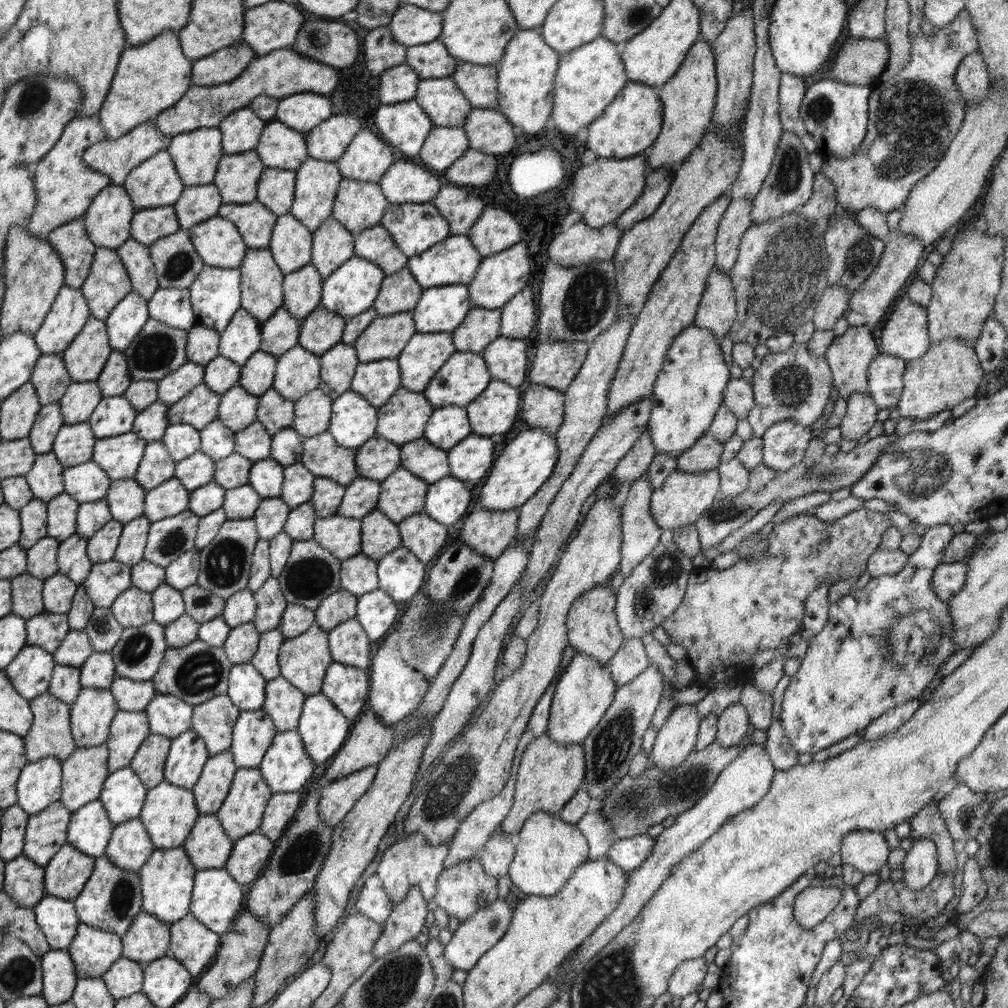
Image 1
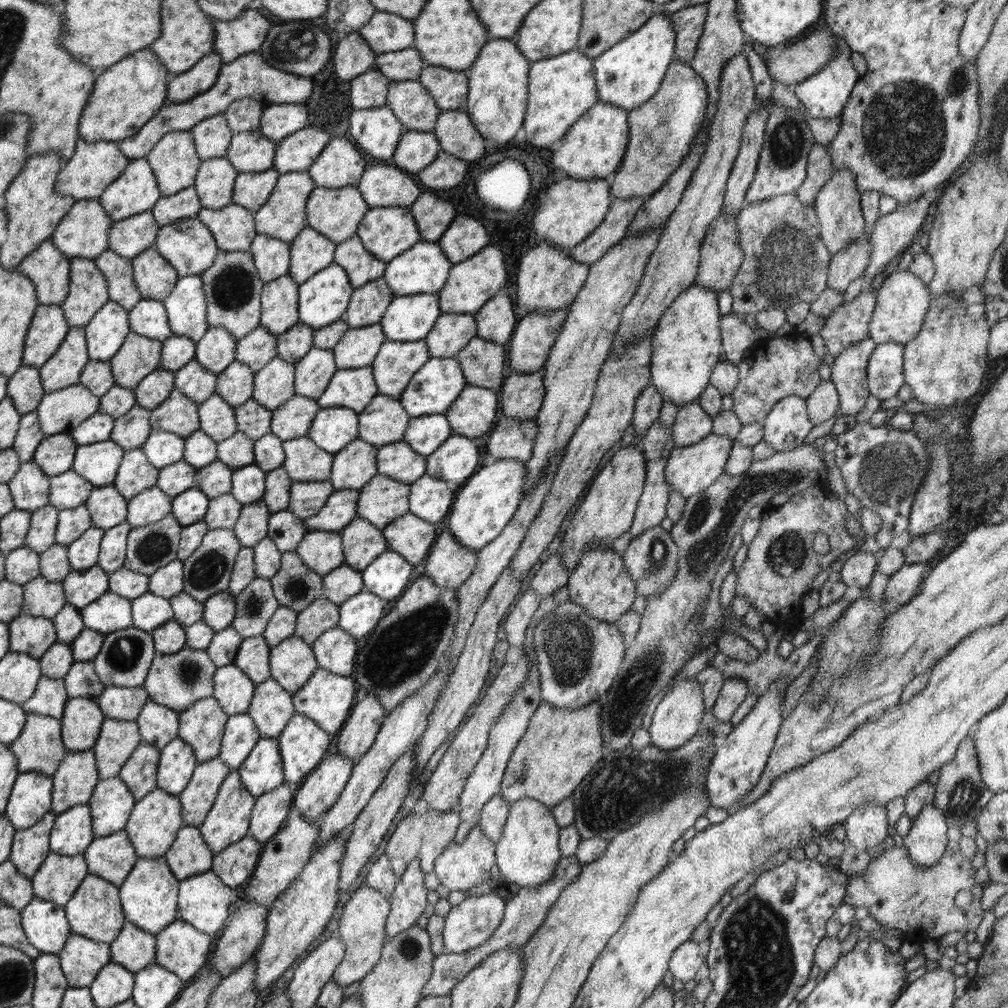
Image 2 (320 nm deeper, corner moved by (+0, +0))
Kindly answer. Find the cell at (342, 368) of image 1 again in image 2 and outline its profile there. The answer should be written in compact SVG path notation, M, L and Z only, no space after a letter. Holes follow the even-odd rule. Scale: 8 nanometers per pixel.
M312 347L295 363L295 394L317 400L336 372L331 349Z

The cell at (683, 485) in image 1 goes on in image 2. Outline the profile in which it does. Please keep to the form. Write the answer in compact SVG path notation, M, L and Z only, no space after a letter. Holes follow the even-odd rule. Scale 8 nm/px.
M712 432L696 444L672 449L665 466L665 478L671 491L678 491L687 500L688 497L706 490L716 478L725 472L732 444L733 441L730 438L718 436Z

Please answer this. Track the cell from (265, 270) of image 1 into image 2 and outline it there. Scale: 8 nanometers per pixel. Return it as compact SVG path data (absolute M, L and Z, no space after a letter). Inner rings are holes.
M218 251L212 266L203 270L200 275L206 297L207 323L210 327L221 326L236 340L240 340L260 325L260 298L264 283L260 280L252 253Z

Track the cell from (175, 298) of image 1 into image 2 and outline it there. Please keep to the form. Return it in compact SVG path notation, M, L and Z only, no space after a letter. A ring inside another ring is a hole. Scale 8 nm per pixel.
M141 300L128 311L130 330L163 341L173 334L162 301Z

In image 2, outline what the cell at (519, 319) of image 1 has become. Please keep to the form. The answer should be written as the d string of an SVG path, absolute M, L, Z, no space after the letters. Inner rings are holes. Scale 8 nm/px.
M496 294L473 315L478 337L500 345L509 341L516 326L516 316L508 296Z

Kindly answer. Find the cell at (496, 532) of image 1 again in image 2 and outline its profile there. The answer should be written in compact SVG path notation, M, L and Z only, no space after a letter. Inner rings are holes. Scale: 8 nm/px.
M446 528L437 536L427 554L425 571L442 588L459 587L475 569L477 552L463 546Z

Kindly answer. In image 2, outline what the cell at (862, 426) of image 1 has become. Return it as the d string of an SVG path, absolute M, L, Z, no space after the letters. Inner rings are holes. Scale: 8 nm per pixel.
M868 337L852 346L844 347L834 357L831 381L839 394L842 415L855 415L868 399L867 364L877 344Z

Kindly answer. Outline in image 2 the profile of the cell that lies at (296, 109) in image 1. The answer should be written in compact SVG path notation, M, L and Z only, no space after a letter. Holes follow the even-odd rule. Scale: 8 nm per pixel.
M304 103L266 105L259 131L272 141L279 141L312 123Z

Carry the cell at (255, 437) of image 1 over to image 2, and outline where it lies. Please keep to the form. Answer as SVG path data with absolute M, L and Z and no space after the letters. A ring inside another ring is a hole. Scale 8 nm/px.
M242 432L217 443L217 459L232 469L237 469L254 462L254 441Z

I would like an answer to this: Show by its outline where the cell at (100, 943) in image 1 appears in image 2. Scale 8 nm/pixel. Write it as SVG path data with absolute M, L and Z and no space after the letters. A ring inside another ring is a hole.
M71 933L57 955L70 987L89 987L97 972L111 961L108 943L96 942L76 933Z

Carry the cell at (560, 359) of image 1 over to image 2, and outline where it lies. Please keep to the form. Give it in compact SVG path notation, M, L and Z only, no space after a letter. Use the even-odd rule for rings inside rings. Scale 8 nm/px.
M543 368L536 372L520 374L515 370L501 386L500 410L508 418L534 419L544 400Z

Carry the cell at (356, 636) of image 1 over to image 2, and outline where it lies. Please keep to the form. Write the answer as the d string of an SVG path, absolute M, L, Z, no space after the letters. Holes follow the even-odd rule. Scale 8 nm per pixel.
M336 626L325 631L312 643L318 667L339 676L351 677L358 646L353 636Z

